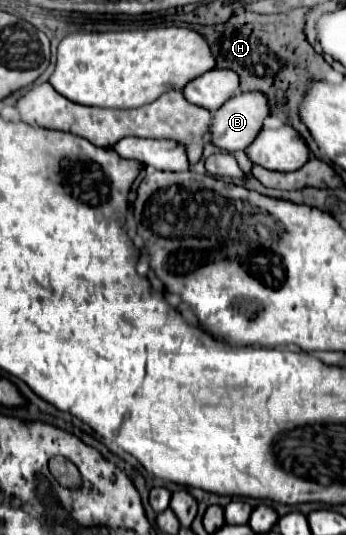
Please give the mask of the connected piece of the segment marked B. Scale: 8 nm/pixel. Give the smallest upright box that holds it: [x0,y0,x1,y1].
[213,91,271,153]

